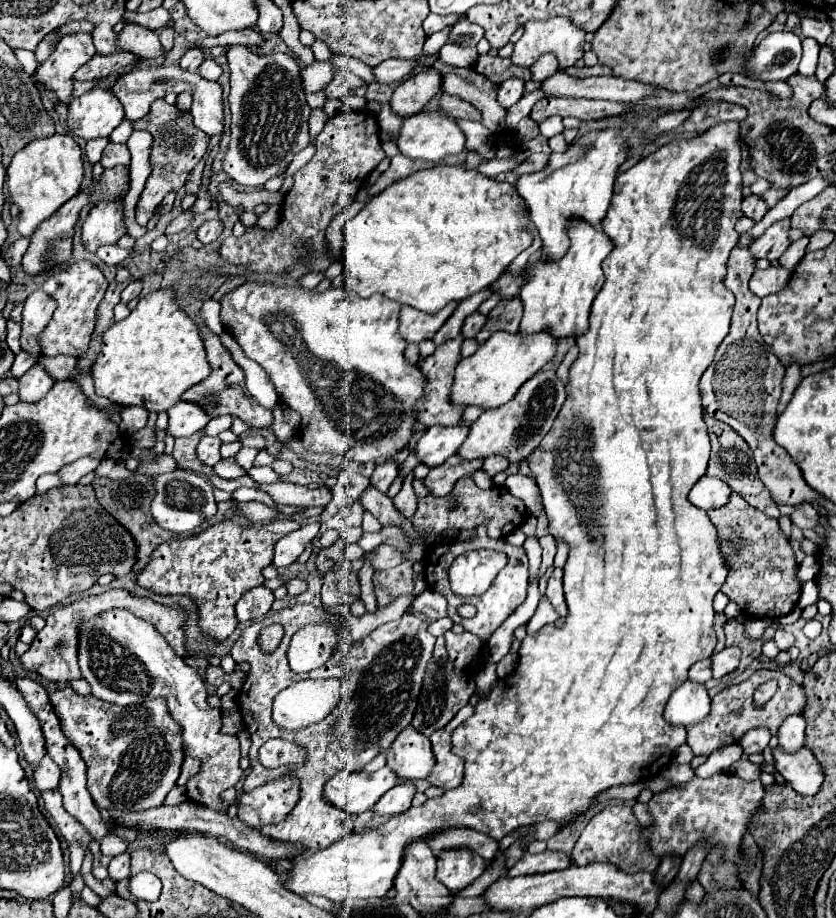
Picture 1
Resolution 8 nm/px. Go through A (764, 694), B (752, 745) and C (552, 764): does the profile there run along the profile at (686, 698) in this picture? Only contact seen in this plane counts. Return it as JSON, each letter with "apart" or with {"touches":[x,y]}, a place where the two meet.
{"A":"apart","B":"apart","C":{"touches":[666,704]}}

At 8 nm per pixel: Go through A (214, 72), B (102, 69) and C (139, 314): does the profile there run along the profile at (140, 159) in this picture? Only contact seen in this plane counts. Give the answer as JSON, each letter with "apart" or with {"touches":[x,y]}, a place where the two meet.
{"A":"apart","B":"apart","C":"apart"}

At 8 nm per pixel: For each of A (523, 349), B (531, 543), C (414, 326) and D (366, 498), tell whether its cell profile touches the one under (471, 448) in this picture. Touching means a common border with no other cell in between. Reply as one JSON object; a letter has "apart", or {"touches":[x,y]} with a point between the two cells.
{"A":{"touches":[515,393]},"B":"apart","C":"apart","D":"apart"}

